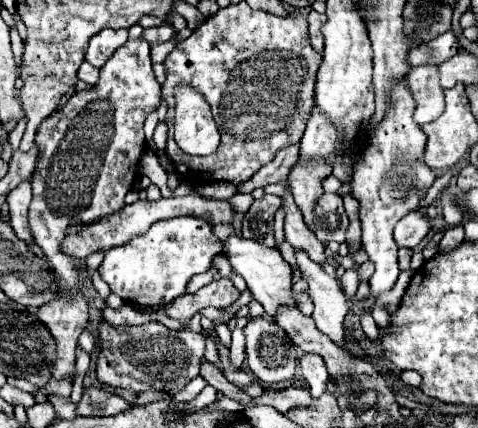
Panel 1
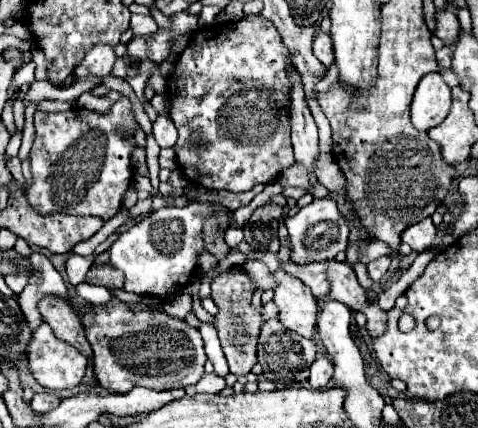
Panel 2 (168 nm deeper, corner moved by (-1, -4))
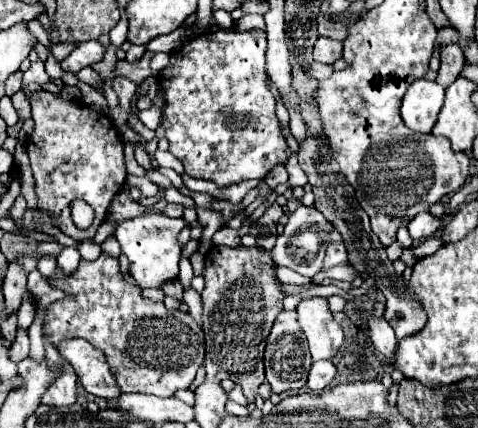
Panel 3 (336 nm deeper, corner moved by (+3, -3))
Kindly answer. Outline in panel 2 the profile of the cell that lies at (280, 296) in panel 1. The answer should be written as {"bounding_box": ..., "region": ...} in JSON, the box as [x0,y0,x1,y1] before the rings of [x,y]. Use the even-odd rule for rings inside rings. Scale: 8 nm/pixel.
{"bounding_box":[269,268,319,338],"region":[[[283,268],[271,272],[269,276],[275,280],[273,302],[279,308],[277,320],[287,330],[295,330],[297,334],[311,338],[315,332],[315,316],[319,308],[311,290]]]}

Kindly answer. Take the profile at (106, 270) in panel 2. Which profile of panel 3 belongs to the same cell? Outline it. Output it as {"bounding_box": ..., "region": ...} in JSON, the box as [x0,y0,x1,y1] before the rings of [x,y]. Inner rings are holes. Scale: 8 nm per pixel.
{"bounding_box":[43,253,205,397],"region":[[[101,253],[97,261],[81,259],[79,267],[73,273],[65,273],[57,267],[49,283],[65,293],[63,299],[51,303],[45,309],[43,317],[43,335],[49,337],[53,347],[57,347],[63,339],[73,337],[81,337],[91,345],[99,347],[107,355],[111,371],[117,377],[117,383],[123,393],[151,393],[157,397],[171,397],[177,389],[189,389],[205,357],[205,341],[201,327],[193,321],[189,313],[183,313],[179,309],[167,309],[163,303],[145,299],[137,285],[125,281],[117,257]]]}

